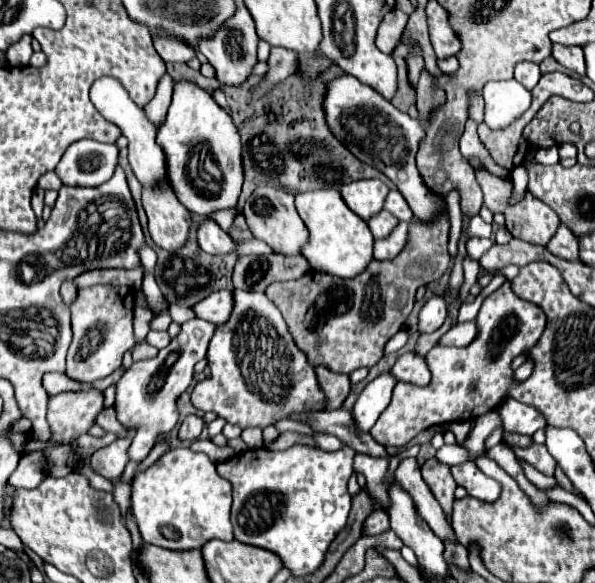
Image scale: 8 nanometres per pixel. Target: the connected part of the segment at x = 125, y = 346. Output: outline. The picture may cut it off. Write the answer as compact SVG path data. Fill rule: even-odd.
M94 285L88 289L80 289L78 299L72 303L70 309L74 339L68 349L66 375L82 383L104 379L122 365L124 353L134 347L132 295L122 295L120 289L112 285Z

